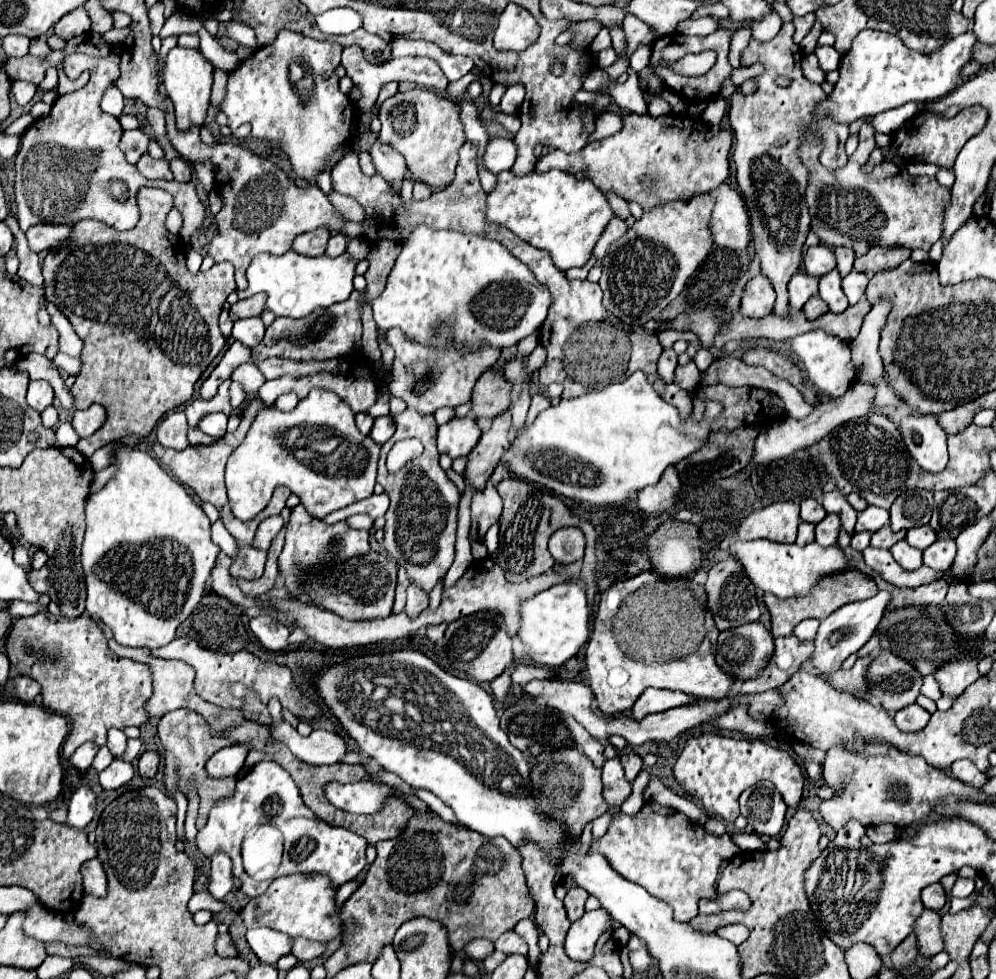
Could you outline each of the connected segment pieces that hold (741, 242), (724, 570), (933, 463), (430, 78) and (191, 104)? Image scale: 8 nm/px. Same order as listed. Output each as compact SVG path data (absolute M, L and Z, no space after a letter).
M721 184L713 190L713 194L717 196L711 218L711 232L715 244L735 252L745 250L753 240L753 230L743 198L729 184Z
M731 556L727 560L719 560L717 564L713 564L709 570L709 578L705 582L705 590L707 590L709 612L713 614L715 626L719 630L729 630L729 628L737 628L741 624L759 620L761 612L759 612L759 602L755 596L755 586L753 582L749 582L745 572L741 570L741 562L737 562L737 558Z
M905 416L899 424L907 450L917 464L927 472L941 472L947 466L947 434L937 424L935 416Z
M347 46L343 48L343 58L341 58L341 64L343 68L347 70L347 76L363 90L363 104L357 104L361 112L369 110L375 100L377 100L377 94L381 90L383 84L387 82L413 82L413 84L419 84L419 86L425 86L425 88L433 88L433 90L445 90L447 88L447 76L443 74L443 70L439 68L439 64L431 58L415 58L415 56L407 56L407 58L391 58L391 60L385 60L385 62L369 62L361 50L361 46Z
M175 46L165 60L163 84L167 88L167 94L173 102L173 106L175 106L177 130L185 132L193 126L203 126L205 118L207 118L211 86L213 86L213 66L211 66L211 62L205 60L205 56L199 50Z

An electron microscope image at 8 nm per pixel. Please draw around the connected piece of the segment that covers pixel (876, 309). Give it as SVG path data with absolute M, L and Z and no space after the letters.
M881 298L879 302L875 302L871 312L865 316L859 336L849 344L857 382L865 382L867 386L877 388L875 406L901 406L903 404L899 400L899 396L893 390L889 390L889 386L885 382L885 374L883 374L881 356L877 352L879 334L887 322L891 304L893 302L889 298Z

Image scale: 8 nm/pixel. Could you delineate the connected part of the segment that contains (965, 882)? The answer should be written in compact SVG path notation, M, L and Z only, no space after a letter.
M957 878L957 882L953 884L953 890L951 890L951 896L967 898L973 890L975 890L975 880L973 878Z

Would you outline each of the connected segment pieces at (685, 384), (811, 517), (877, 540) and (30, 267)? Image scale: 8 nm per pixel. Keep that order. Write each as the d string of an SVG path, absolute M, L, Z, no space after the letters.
M689 362L687 366L679 366L677 374L675 374L675 384L681 386L683 390L693 390L697 388L699 382L699 368L695 366L695 362Z
M807 498L801 502L801 520L803 522L821 522L827 516L827 512L823 510L823 506L819 502L815 502L813 498Z
M883 526L881 530L877 530L873 536L871 536L871 546L873 548L891 548L895 542L903 540L905 538L905 530L901 532L893 532L889 526Z
M9 214L5 222L7 222L7 226L9 226L15 240L17 240L17 256L19 256L19 272L17 272L17 276L31 282L33 286L41 286L43 284L43 274L37 252L31 252L27 248L27 238L25 238L25 233L20 230L15 216Z

